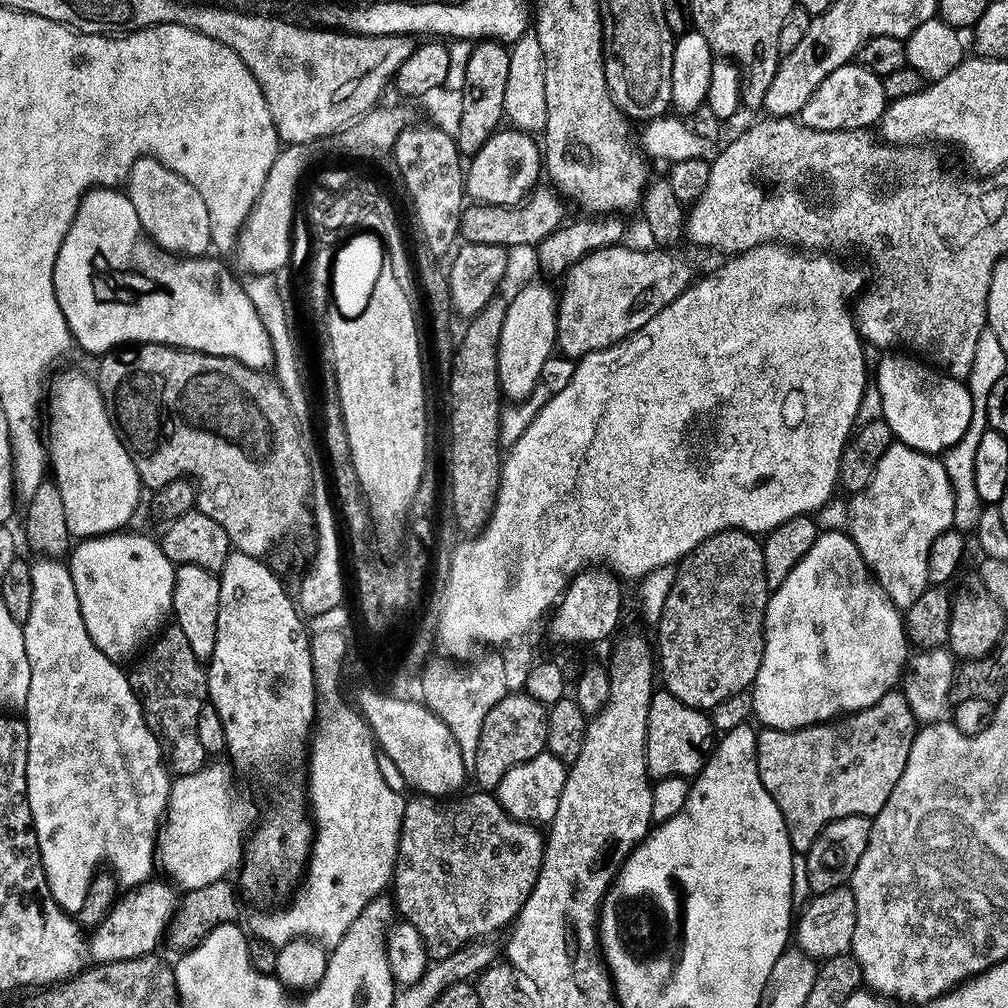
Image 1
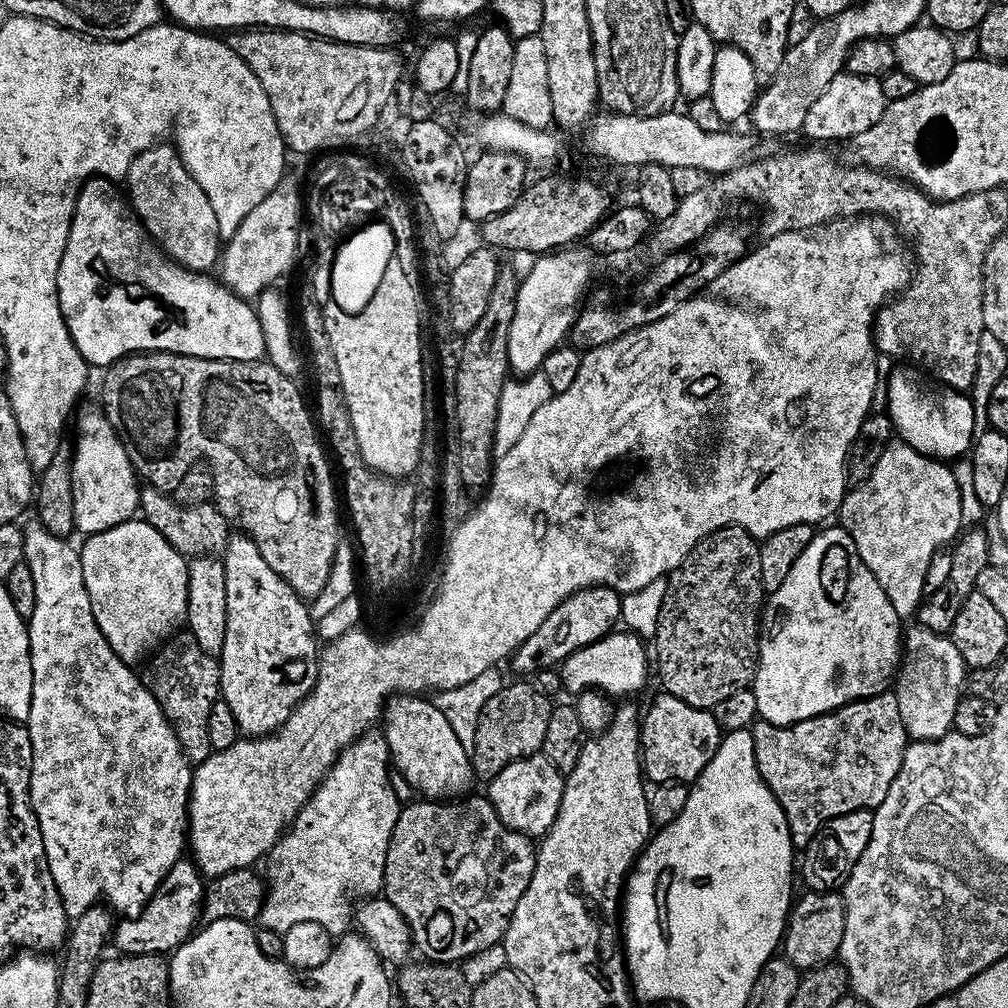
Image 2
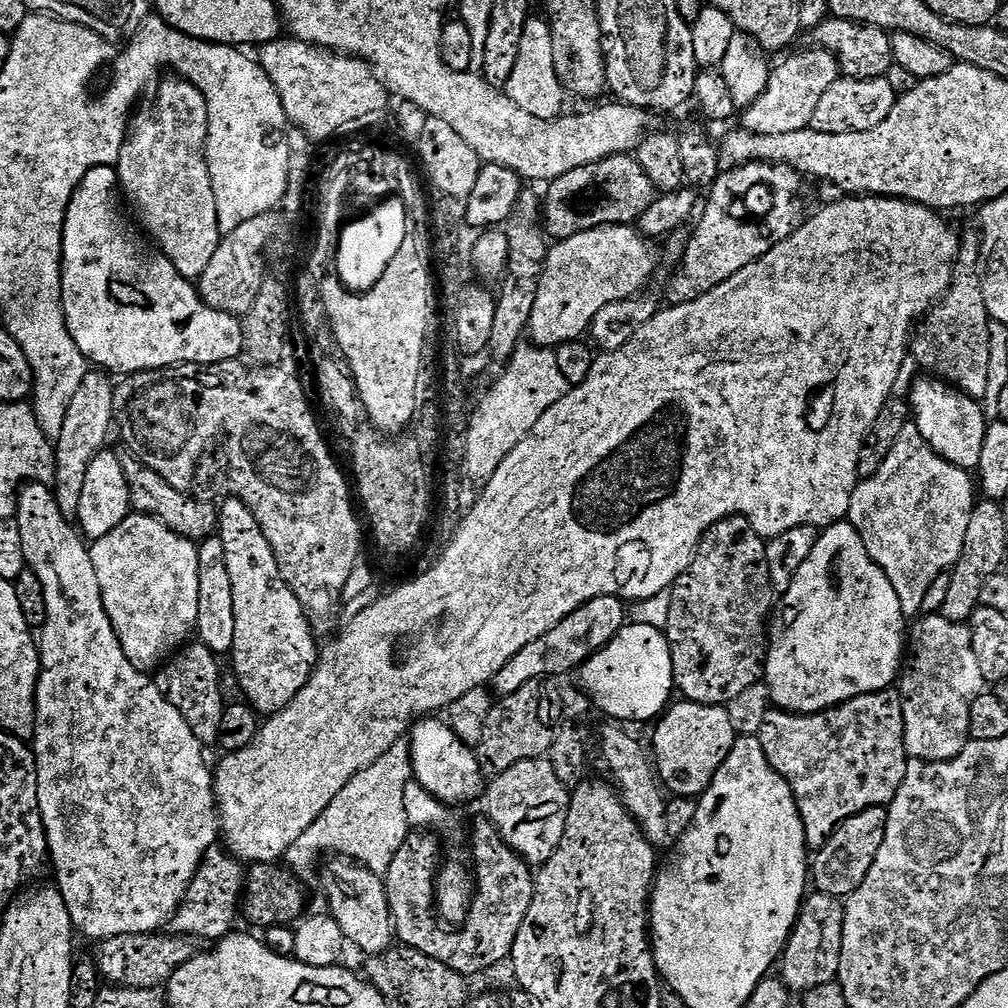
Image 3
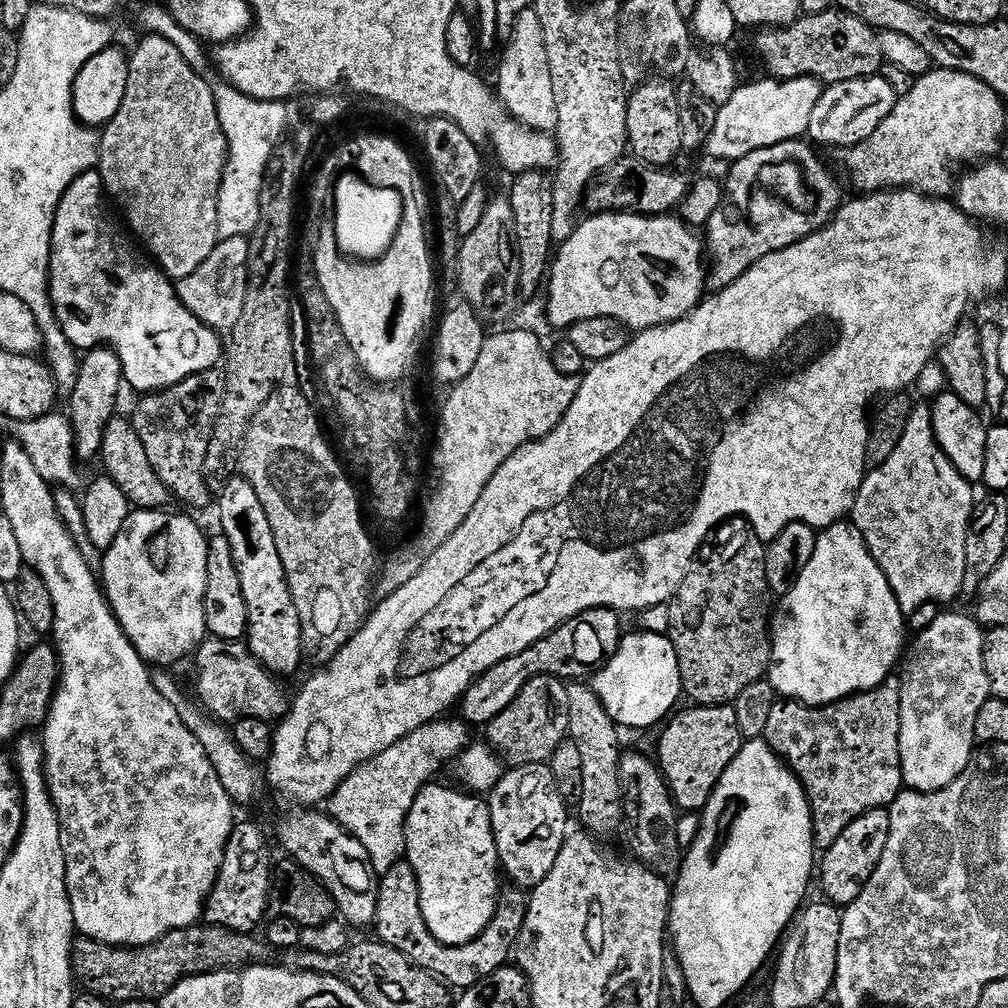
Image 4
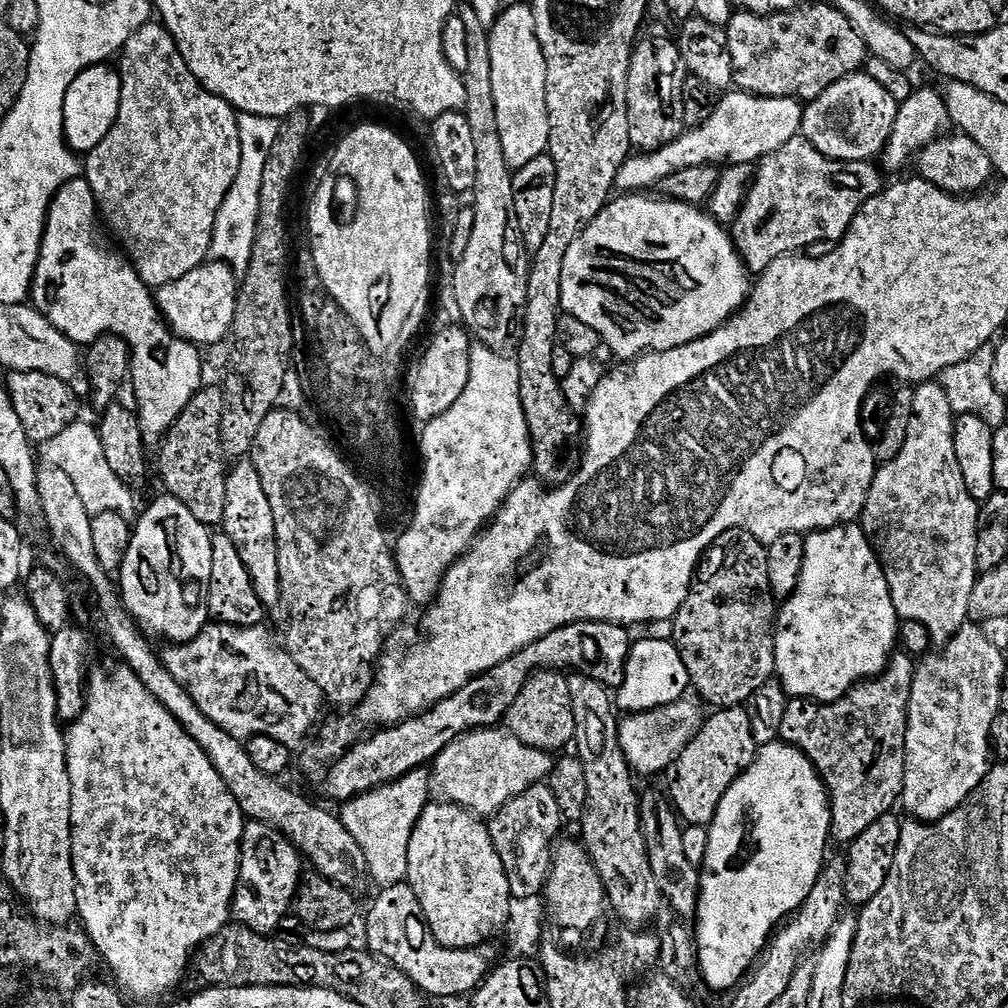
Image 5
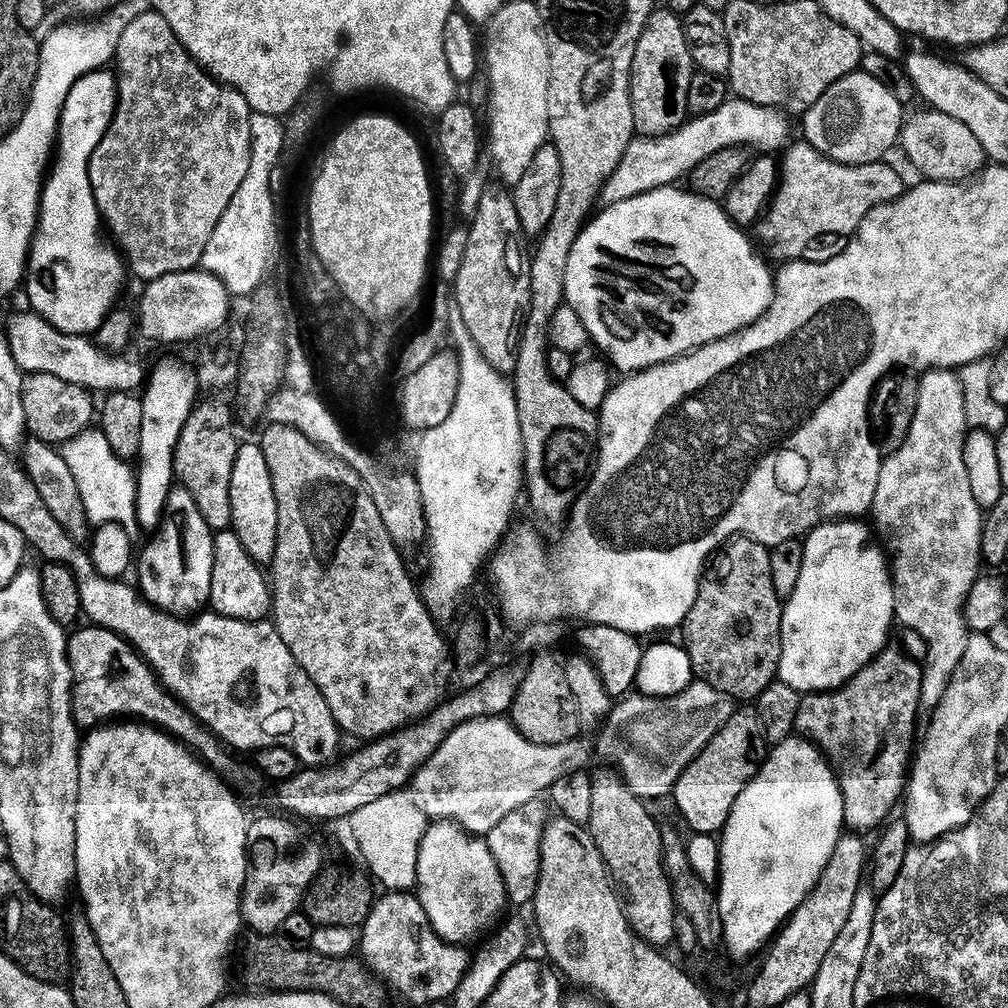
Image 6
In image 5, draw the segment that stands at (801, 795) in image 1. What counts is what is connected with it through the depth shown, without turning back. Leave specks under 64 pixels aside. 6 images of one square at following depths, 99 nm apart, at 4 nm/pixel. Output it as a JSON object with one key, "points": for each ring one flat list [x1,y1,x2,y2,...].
{"points":[[903,650,893,651,888,667,879,676,855,684,845,696,829,704,814,700,792,698,783,715,779,739,794,746,816,767,820,781,828,791,828,805,832,811,831,839,848,846,878,818,897,807,904,790,904,751,910,690,914,686,917,661]]}

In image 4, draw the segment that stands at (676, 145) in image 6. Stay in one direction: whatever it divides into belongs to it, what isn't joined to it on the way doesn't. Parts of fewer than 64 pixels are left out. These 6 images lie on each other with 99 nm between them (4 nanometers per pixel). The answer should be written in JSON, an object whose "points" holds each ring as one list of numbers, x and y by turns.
{"points":[[803,76,797,80,773,80,763,78,757,84,741,83,730,102,719,105,717,121,706,145,716,160,735,162,746,158,754,150,766,146,778,146,778,142,801,139,810,126,810,114,818,106,822,85,813,76]]}

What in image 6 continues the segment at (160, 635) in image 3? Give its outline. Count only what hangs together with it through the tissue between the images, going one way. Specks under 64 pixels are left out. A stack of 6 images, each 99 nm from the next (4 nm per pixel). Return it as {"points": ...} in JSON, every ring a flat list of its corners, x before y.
{"points":[[173,487,158,535,152,539,156,538,138,556,139,564,141,560,138,588,144,599,171,616,192,618,203,613,210,604,210,586,214,578,214,533,206,526,206,518,202,518,202,510,198,510,198,502,194,502,190,490]]}

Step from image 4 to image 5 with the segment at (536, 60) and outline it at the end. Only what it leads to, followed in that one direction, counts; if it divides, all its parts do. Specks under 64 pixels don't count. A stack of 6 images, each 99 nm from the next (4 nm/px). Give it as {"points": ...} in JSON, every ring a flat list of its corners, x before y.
{"points":[[531,3,503,9,490,27,488,41,494,81,494,106,498,109,498,135,502,137,506,162,515,170,526,166,526,162,534,162,534,158,545,155,550,138,550,118,546,110,546,58,538,42,538,26,534,22]]}

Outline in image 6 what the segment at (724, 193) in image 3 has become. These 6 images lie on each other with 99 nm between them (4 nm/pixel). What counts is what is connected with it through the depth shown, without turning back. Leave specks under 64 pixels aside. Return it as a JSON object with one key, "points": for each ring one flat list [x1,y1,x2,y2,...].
{"points":[[799,143,783,153,780,186,768,215,758,225,761,238,772,244,772,252,780,262,801,259,807,253,804,251,823,236,851,237,870,210,894,204,906,191,903,178,888,162,839,164,811,144]]}

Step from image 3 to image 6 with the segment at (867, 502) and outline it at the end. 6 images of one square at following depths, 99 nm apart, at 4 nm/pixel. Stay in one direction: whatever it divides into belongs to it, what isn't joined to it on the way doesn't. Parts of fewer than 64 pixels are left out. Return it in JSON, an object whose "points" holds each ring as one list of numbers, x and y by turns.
{"points":[[952,370,925,371,919,377,919,382,918,410,914,414,910,434,897,452,883,457,871,515,876,516,875,531,881,537,885,536,882,544,890,557,896,620,904,623,905,629,918,630,918,634,926,638,928,656,922,661,924,681,920,706,924,710,935,710,946,698,954,670,958,670,968,649,970,629,964,620,964,601,981,575,980,543,985,513,978,502,974,502,974,494,970,490,970,474,966,474,964,447,970,429,966,418,963,382]]}

